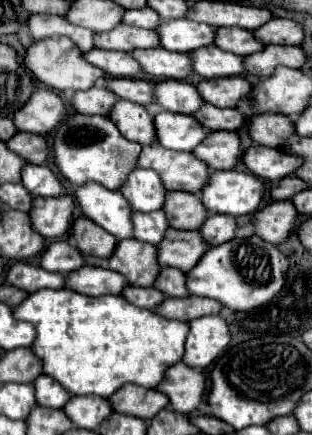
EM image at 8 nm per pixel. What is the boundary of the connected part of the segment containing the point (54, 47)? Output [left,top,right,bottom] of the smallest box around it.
[23,36,105,90]

